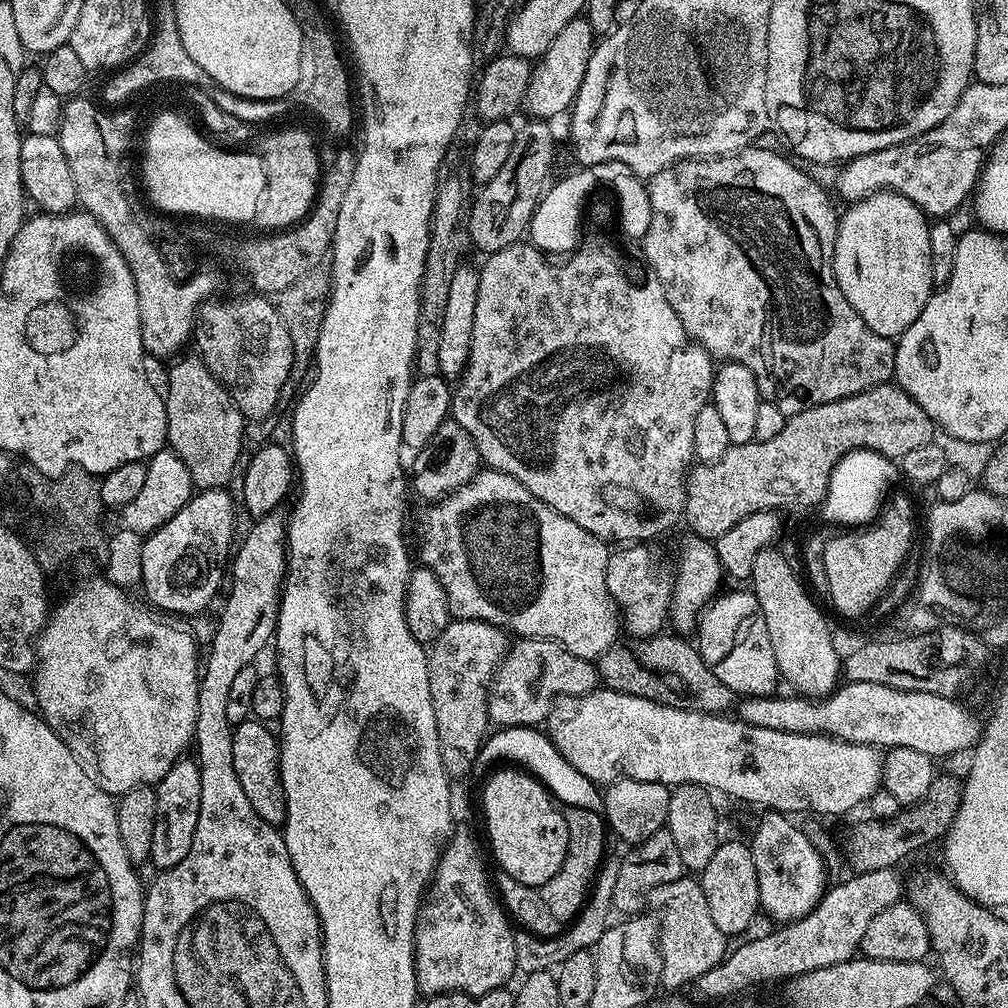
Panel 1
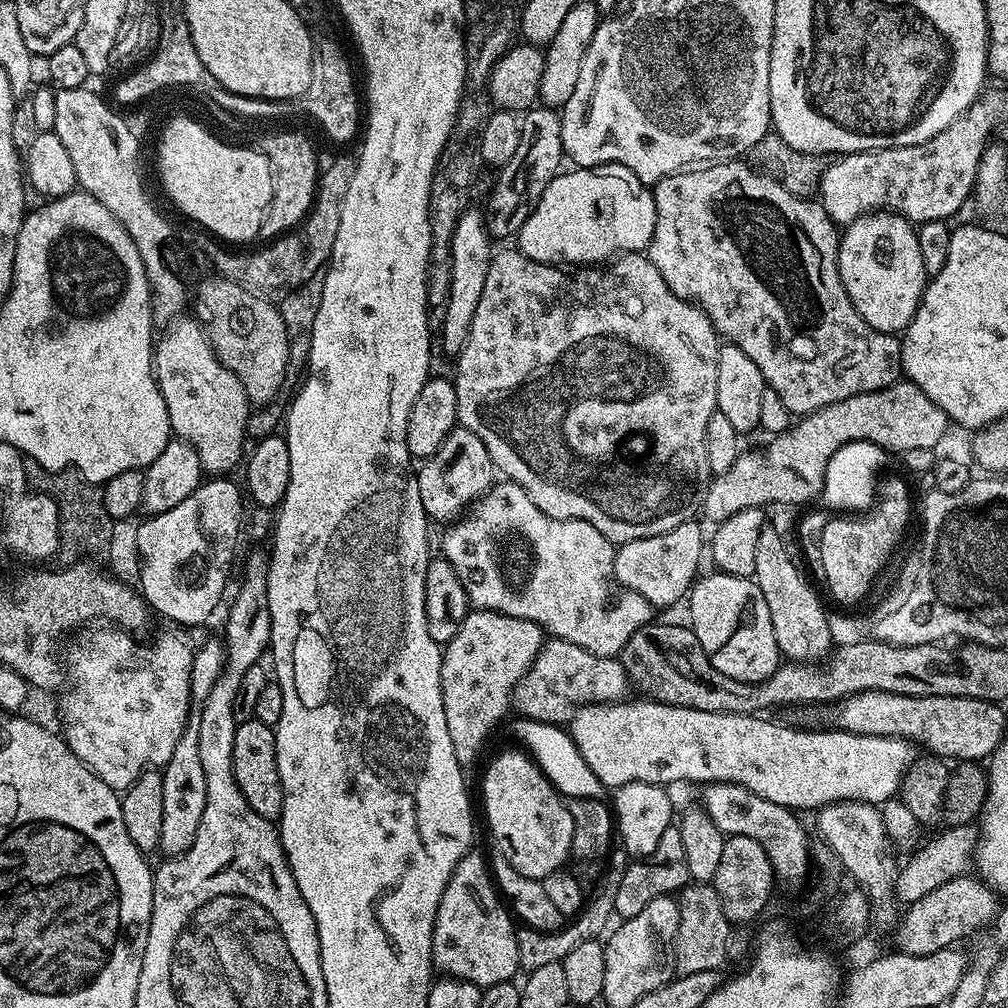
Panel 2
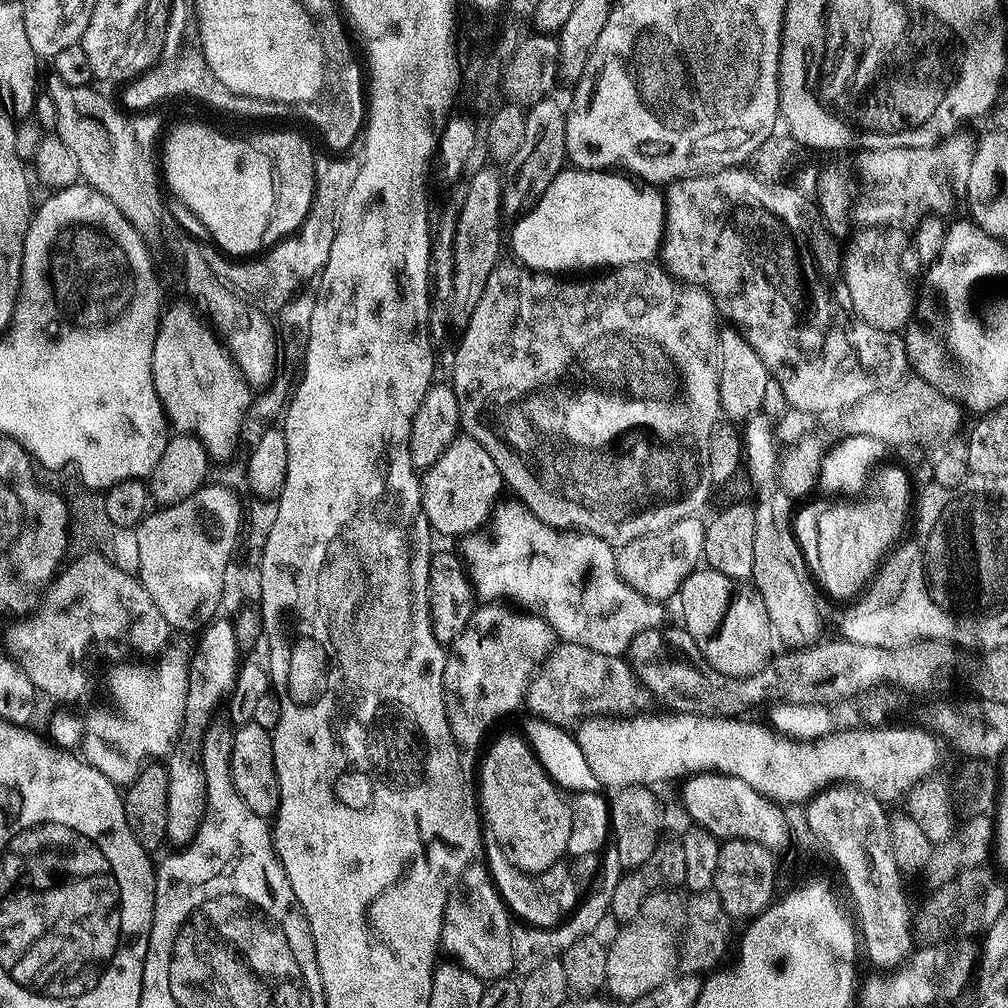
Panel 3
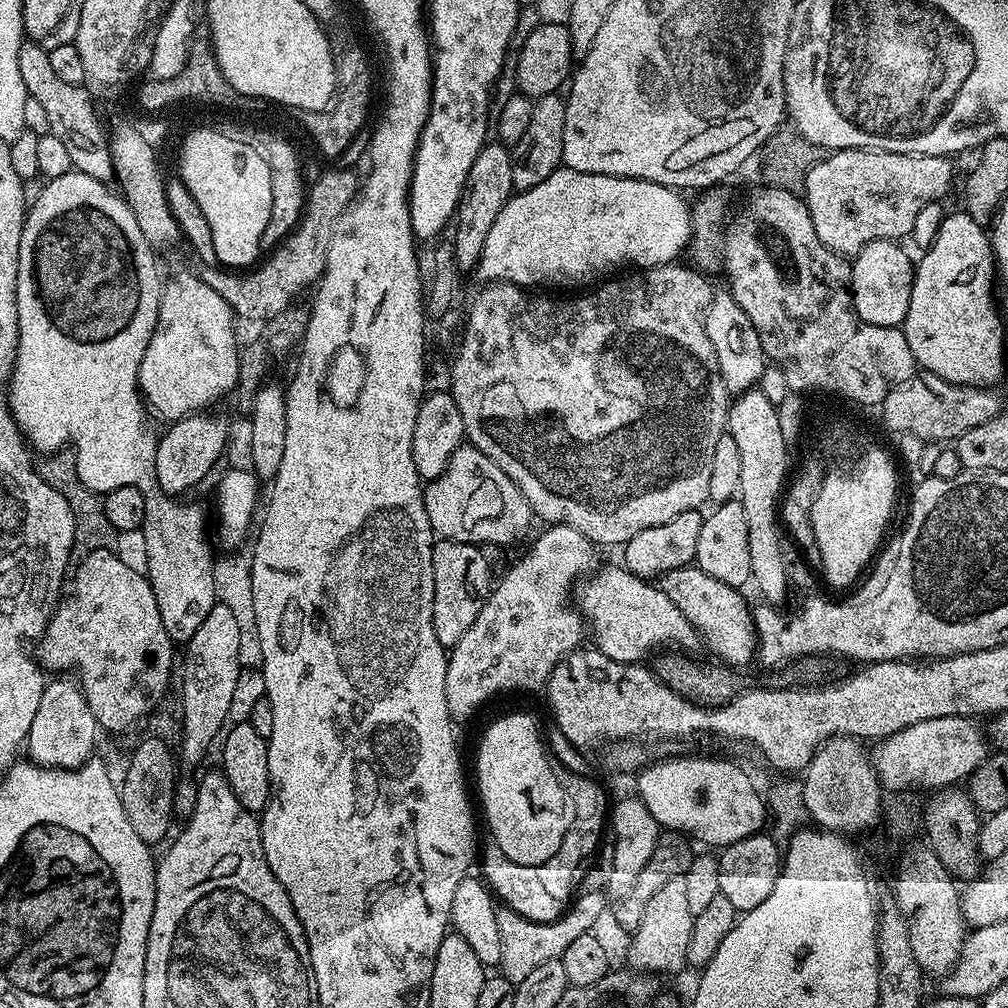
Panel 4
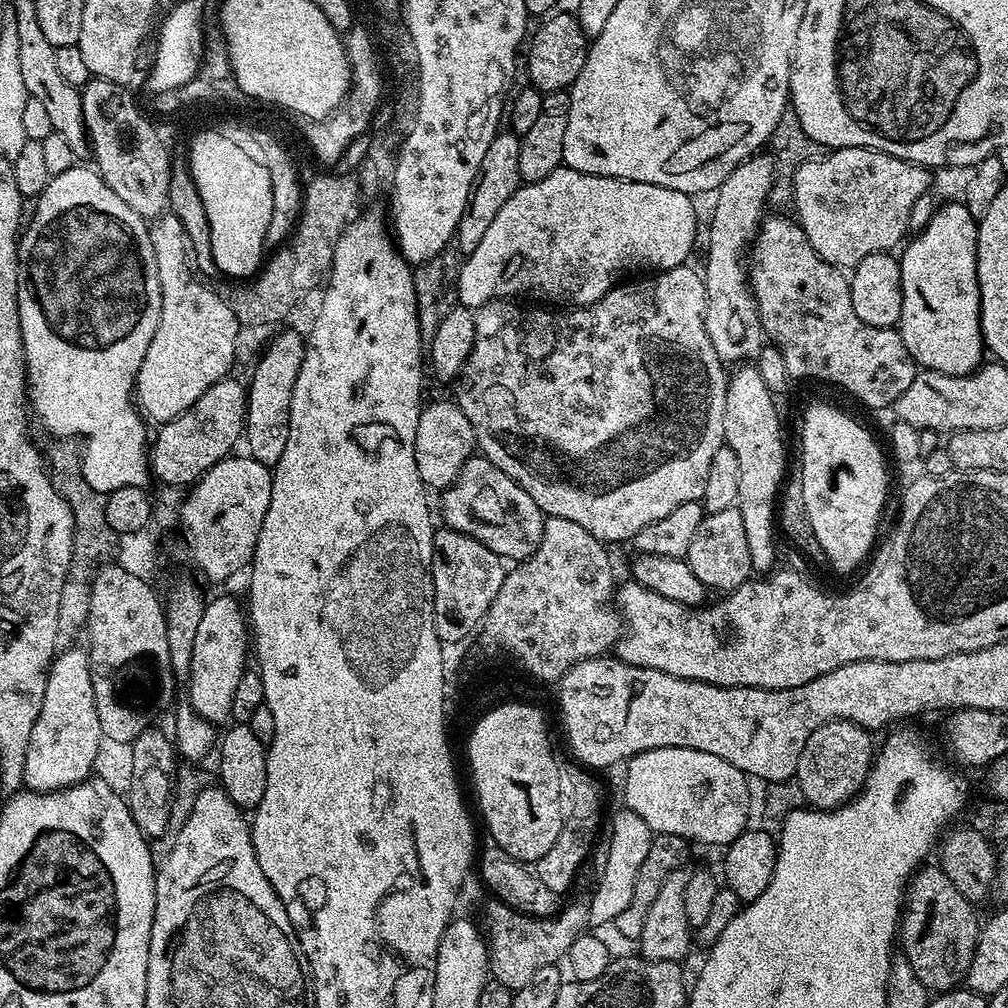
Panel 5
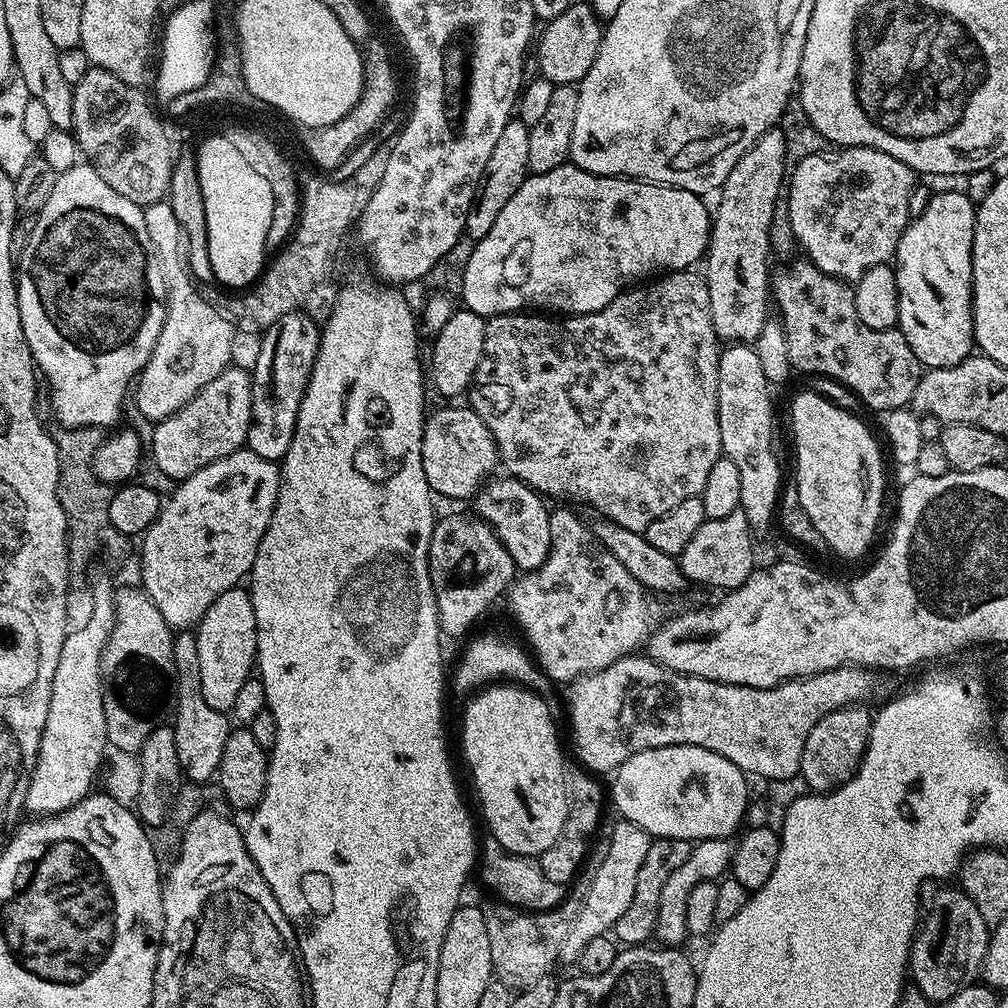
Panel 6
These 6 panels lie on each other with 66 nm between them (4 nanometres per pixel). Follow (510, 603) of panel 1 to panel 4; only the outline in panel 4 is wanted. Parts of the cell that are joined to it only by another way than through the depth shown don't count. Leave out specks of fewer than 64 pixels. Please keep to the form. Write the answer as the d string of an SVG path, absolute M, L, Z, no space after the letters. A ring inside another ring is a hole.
M623 566L603 568L575 585L574 604L590 629L590 636L596 639L594 646L606 654L606 658L623 664L640 664L657 650L692 650L688 648L698 644L694 625L666 598L659 586Z

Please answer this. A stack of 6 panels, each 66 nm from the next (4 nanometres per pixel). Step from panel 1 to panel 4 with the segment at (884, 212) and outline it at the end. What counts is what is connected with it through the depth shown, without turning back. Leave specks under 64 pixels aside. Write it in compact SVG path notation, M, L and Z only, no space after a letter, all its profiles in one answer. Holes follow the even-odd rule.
M875 240L866 246L862 246L862 250L856 253L854 259L851 261L852 301L856 307L856 313L868 324L898 328L904 323L904 319L908 313L908 307L910 306L914 260L913 257L908 257L900 247L901 245L899 243L891 240Z

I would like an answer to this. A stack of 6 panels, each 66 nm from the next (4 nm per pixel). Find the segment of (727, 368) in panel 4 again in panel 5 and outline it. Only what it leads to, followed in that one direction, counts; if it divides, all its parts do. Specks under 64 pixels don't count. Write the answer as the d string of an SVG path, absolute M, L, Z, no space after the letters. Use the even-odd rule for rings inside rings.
M764 155L748 157L720 183L714 196L716 205L712 208L712 221L708 224L708 261L705 262L704 268L702 267L706 286L706 334L710 334L710 342L714 342L714 350L721 364L725 366L755 361L760 351L766 346L764 327L756 309L756 297L751 284L748 283L746 267L746 257L755 241L756 233L760 231L760 221L766 215L764 207L768 204L768 195L773 195L774 185L777 183L776 176L778 177L776 161L771 155Z

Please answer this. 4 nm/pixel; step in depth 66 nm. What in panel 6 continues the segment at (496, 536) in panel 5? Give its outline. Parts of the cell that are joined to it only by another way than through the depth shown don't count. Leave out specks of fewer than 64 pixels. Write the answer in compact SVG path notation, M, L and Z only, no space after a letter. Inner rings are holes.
M515 478L496 479L489 479L484 487L476 493L474 497L475 515L496 532L502 546L506 546L510 558L514 558L516 567L521 573L537 572L542 566L542 562L548 560L552 545L550 518L548 517L549 505L544 505L546 500L541 493L535 492L527 484L523 484L521 480Z

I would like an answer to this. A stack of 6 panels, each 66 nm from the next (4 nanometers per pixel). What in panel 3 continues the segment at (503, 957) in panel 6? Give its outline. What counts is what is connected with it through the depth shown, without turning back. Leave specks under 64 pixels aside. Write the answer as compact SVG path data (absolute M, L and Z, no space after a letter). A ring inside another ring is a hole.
M608 846L603 849L604 856L604 873L600 876L600 885L597 886L596 892L592 892L588 897L581 899L577 903L572 916L561 919L555 928L533 928L523 922L512 924L512 933L510 934L510 942L514 950L513 969L521 977L530 974L530 970L538 970L538 966L542 966L542 962L547 960L555 960L570 946L574 946L574 942L578 942L578 938L593 935L597 931L596 927L603 922L604 916L609 915L612 907L612 895L618 886L622 875L620 859L618 858L618 850L614 846Z

